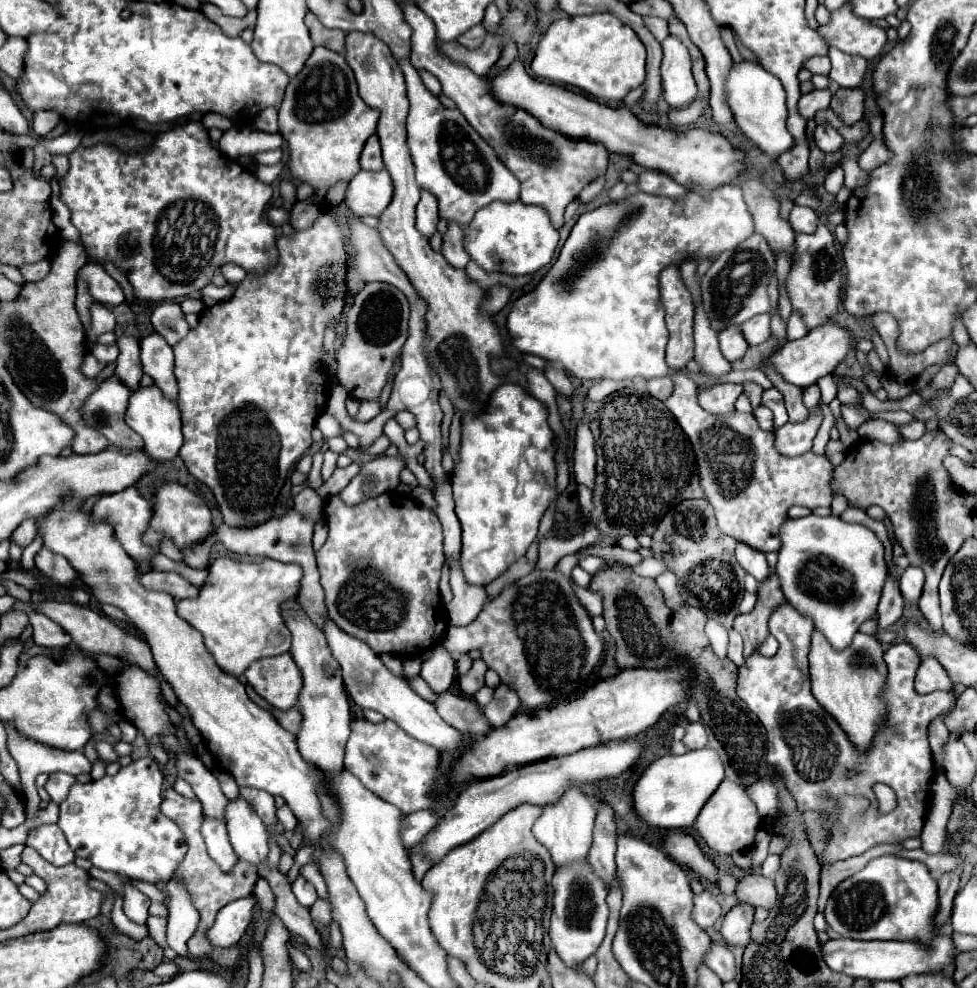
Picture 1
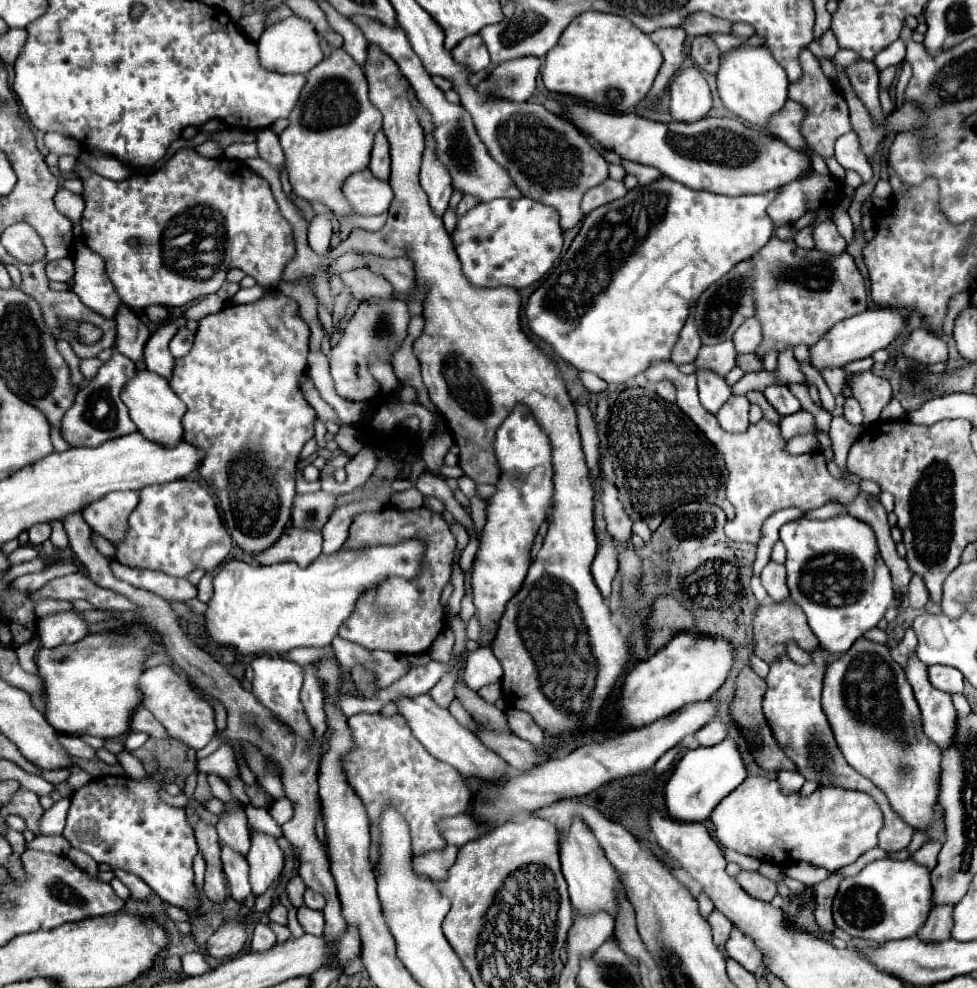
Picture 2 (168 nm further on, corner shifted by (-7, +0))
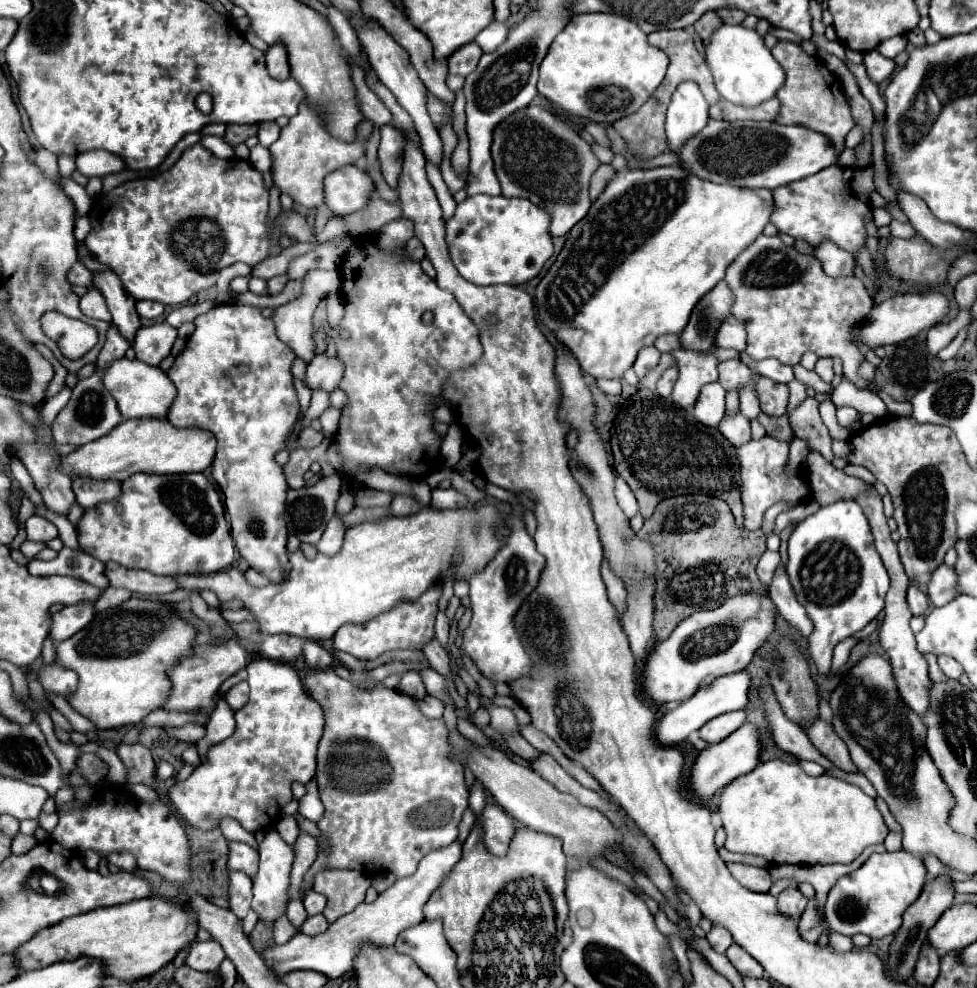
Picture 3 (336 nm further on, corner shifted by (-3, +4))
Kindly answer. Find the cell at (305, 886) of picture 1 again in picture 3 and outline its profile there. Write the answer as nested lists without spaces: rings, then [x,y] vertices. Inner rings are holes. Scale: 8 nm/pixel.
[[[314,890],[306,892],[306,894],[304,894],[304,898],[302,898],[302,902],[304,902],[304,908],[306,908],[308,916],[322,914],[322,910],[324,910],[324,906],[326,906],[326,898],[324,898],[322,894],[314,892]]]

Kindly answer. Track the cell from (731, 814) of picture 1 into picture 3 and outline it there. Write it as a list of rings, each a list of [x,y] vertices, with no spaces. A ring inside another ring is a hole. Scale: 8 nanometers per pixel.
[[[780,758],[762,762],[752,772],[732,780],[722,792],[718,810],[728,834],[724,846],[730,852],[762,856],[770,864],[850,864],[864,848],[882,844],[890,832],[876,802],[858,786],[830,774],[812,778],[800,768],[800,764],[784,762]]]

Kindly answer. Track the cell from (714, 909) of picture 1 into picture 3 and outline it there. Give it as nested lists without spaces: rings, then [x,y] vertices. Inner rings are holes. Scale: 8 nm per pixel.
[[[714,926],[714,928],[708,932],[706,940],[708,940],[708,942],[710,942],[710,946],[712,946],[716,952],[720,952],[720,954],[724,954],[724,952],[728,950],[728,946],[732,946],[732,944],[734,944],[732,934],[730,934],[728,930],[720,928],[720,926]]]

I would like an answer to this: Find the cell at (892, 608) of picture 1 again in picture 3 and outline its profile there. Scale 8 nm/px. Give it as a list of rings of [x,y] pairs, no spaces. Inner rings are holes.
[[[808,448],[808,480],[814,492],[814,500],[820,506],[836,500],[854,500],[866,486],[860,478],[836,470],[828,460],[822,458],[820,452],[812,448]]]

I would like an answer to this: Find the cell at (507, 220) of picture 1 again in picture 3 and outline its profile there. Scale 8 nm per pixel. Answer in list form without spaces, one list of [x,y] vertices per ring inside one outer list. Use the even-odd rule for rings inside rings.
[[[476,194],[458,204],[456,214],[446,224],[448,254],[460,272],[472,284],[524,284],[540,274],[552,256],[552,236],[548,234],[550,216],[524,198],[504,198]]]

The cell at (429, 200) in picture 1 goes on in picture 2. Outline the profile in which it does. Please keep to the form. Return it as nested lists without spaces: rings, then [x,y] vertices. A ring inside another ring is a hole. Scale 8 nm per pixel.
[[[414,90],[408,92],[410,94],[410,100],[412,100],[412,106],[416,108],[416,114],[418,114],[418,120],[424,128],[424,134],[426,134],[426,148],[424,148],[424,158],[422,158],[422,170],[420,170],[420,184],[424,188],[424,192],[428,194],[428,202],[430,202],[430,208],[434,210],[436,216],[444,216],[446,212],[446,206],[448,206],[448,200],[450,200],[450,194],[452,194],[452,186],[450,186],[450,174],[448,170],[436,160],[436,154],[434,154],[434,142],[430,138],[430,130],[432,130],[432,122],[428,118],[428,114],[420,108],[416,96],[414,96]]]

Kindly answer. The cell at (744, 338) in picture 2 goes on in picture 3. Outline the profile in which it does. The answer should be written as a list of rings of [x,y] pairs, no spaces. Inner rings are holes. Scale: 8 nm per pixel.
[[[728,316],[724,318],[724,322],[720,324],[714,344],[718,348],[734,348],[738,352],[742,352],[746,348],[746,328],[744,324],[736,322],[736,318]]]

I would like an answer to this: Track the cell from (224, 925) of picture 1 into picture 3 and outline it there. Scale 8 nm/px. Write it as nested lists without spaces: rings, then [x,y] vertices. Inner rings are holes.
[[[216,940],[194,942],[188,950],[184,964],[192,970],[198,970],[198,972],[216,972],[224,958],[226,958],[226,954]]]

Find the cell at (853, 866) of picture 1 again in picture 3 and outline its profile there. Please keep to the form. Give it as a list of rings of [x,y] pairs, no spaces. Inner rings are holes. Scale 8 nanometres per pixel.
[[[810,900],[800,922],[798,922],[798,934],[806,940],[806,942],[816,942],[818,936],[824,930],[824,918],[822,914],[816,910],[816,900]]]

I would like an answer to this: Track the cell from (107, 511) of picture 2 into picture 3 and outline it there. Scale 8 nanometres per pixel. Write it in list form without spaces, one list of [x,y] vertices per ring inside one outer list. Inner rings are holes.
[[[74,476],[72,478],[72,490],[76,494],[76,502],[82,508],[92,508],[100,502],[114,500],[120,494],[120,482]]]

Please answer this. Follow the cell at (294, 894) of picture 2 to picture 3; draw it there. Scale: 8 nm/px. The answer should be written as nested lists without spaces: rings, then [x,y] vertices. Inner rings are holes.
[[[292,900],[290,904],[288,904],[288,920],[292,922],[292,926],[296,928],[296,930],[300,930],[300,926],[304,924],[304,920],[308,918],[308,914],[306,914],[306,910],[304,910],[304,906],[302,906],[302,900]]]

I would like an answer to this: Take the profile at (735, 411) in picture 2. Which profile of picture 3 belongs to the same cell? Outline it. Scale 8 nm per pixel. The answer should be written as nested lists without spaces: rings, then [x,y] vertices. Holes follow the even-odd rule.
[[[736,414],[736,416],[726,416],[720,424],[720,432],[724,434],[724,438],[734,444],[734,446],[742,446],[744,442],[750,442],[750,422],[742,416],[742,414]]]

